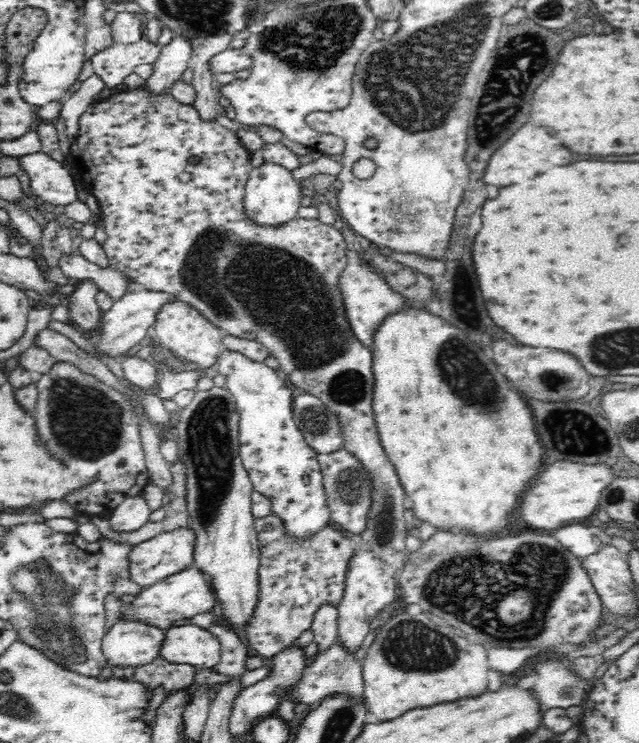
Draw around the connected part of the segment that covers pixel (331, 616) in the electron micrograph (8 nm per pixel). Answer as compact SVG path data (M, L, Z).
M322 603L314 613L311 629L318 652L327 649L338 637L338 604Z

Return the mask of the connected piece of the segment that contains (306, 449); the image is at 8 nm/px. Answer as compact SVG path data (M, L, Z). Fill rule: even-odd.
M224 349L217 362L219 374L226 377L225 386L236 397L240 412L240 458L254 483L254 491L264 494L272 501L272 514L280 515L286 521L290 535L307 537L330 522L330 507L323 485L323 474L317 459L317 452L305 441L292 414L293 398L291 385L281 380L274 368L248 358L248 355L234 349Z

